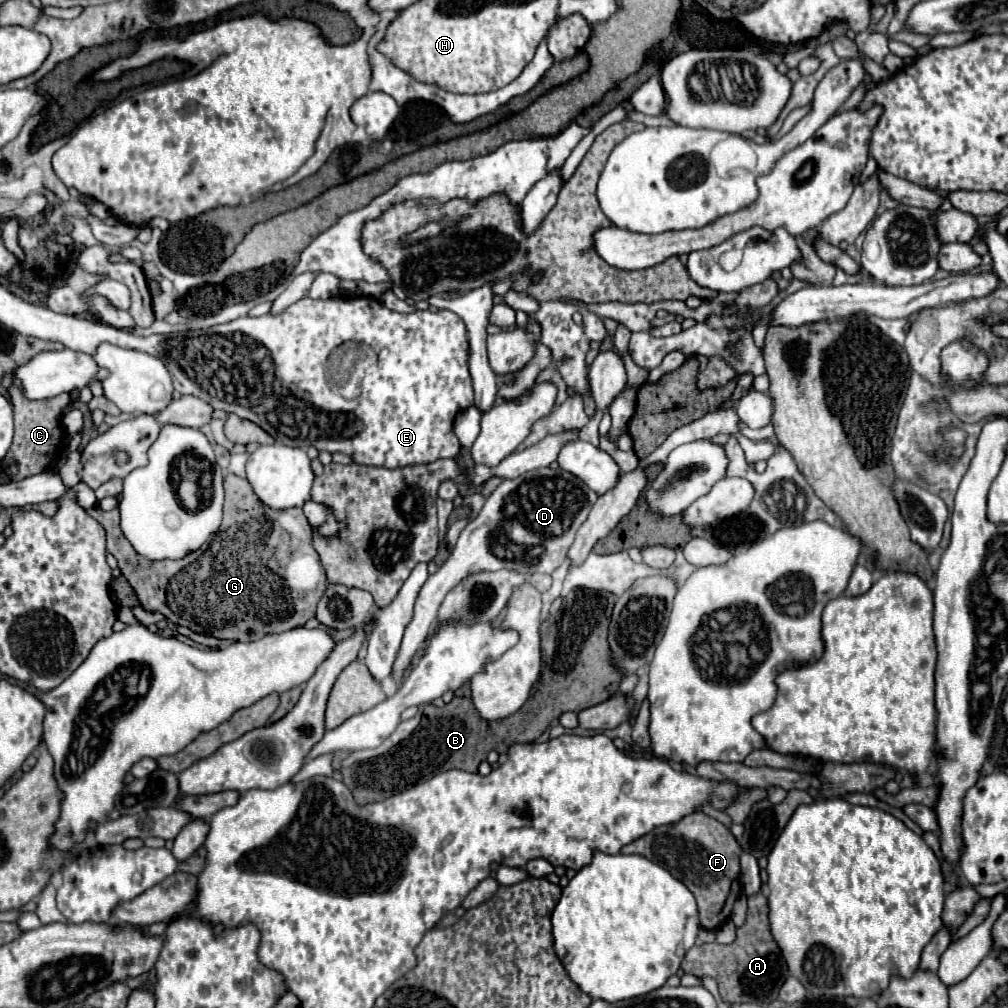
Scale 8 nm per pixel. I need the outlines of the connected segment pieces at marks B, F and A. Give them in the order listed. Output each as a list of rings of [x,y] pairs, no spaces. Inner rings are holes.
[[[579,588],[565,596],[561,610],[541,622],[541,674],[531,688],[531,694],[521,710],[511,718],[499,722],[483,722],[469,698],[453,698],[443,708],[427,708],[415,732],[393,752],[343,768],[343,782],[351,790],[357,804],[385,800],[409,786],[415,786],[435,774],[451,768],[477,772],[481,760],[493,748],[499,754],[507,752],[513,744],[529,744],[537,740],[561,712],[581,712],[583,708],[601,704],[619,692],[623,672],[613,664],[613,654],[607,642],[615,594],[603,590]],[[387,770],[387,778],[385,778]]]
[[[695,812],[671,826],[655,828],[653,832],[633,840],[621,848],[621,854],[641,854],[651,858],[651,862],[671,870],[697,898],[699,902],[699,920],[703,928],[717,930],[731,916],[733,904],[741,894],[739,884],[739,854],[741,848],[735,836],[715,818]]]
[[[761,892],[757,896],[749,898],[747,920],[741,928],[737,928],[735,944],[731,944],[731,946],[697,944],[687,952],[681,968],[687,974],[693,974],[697,978],[711,976],[719,986],[721,1000],[727,1004],[739,1004],[739,1002],[771,1004],[773,1000],[777,1000],[779,988],[787,980],[789,972],[787,972],[787,964],[781,956],[781,950],[769,932],[767,898]]]

